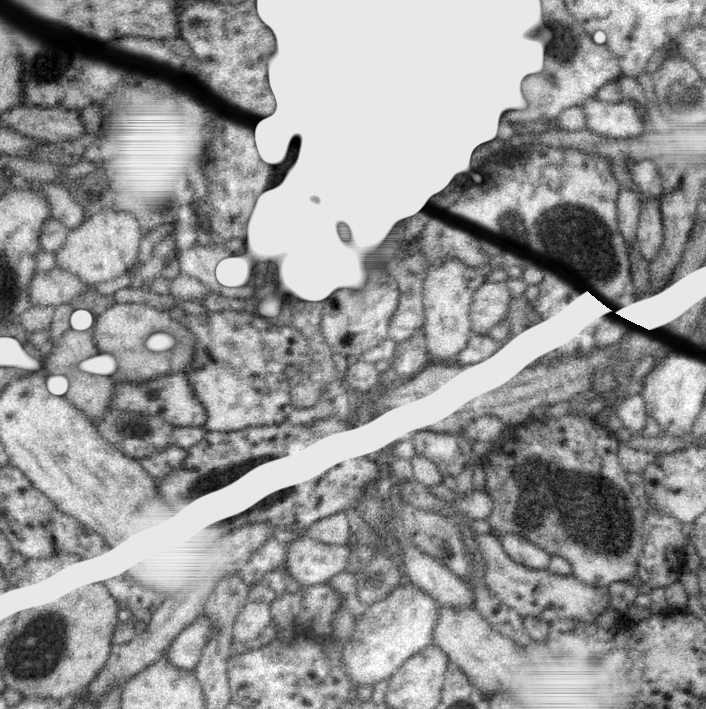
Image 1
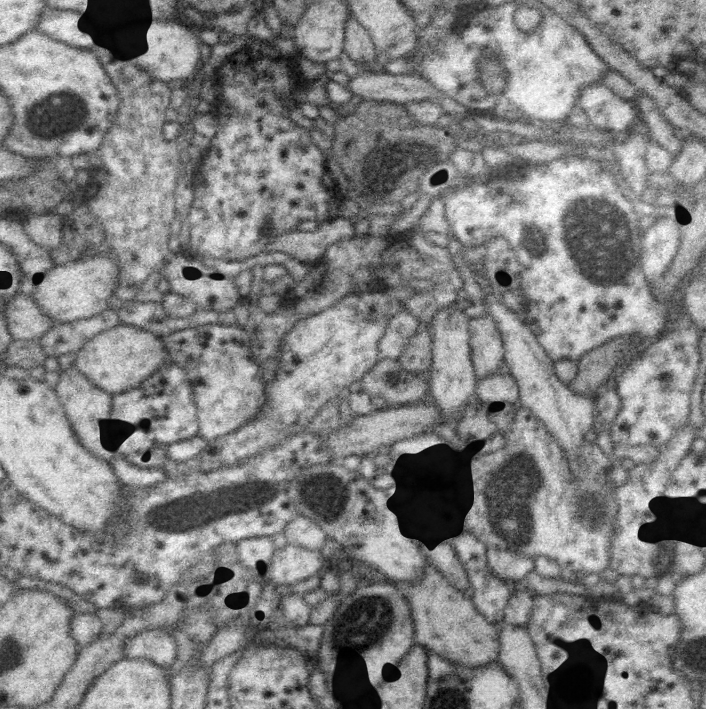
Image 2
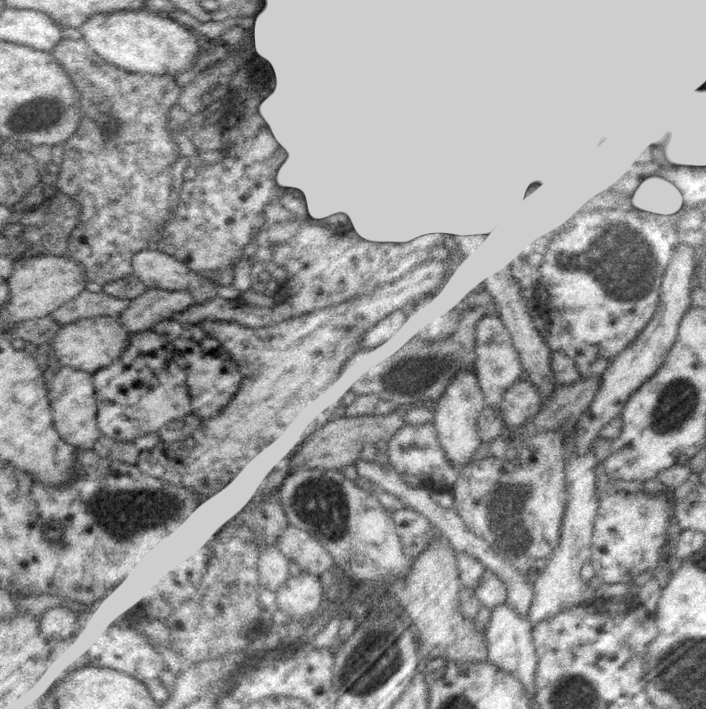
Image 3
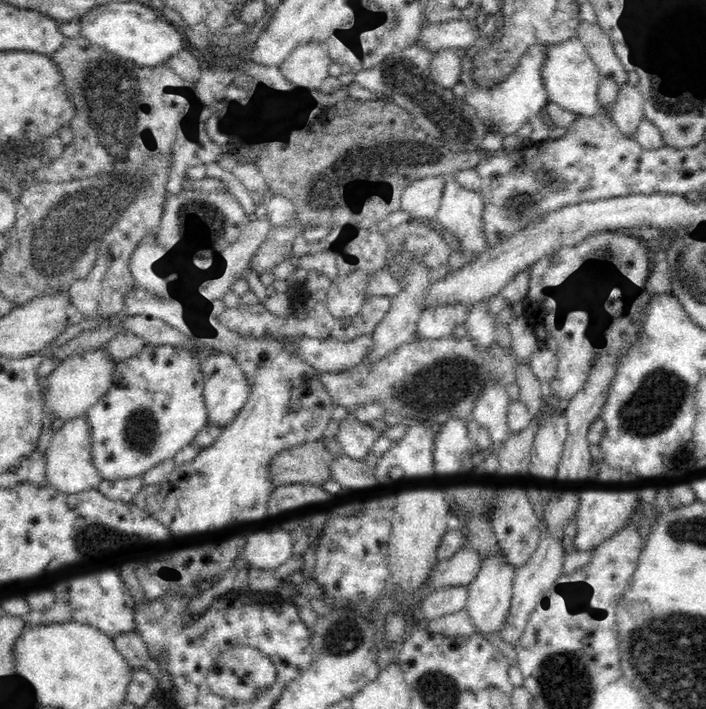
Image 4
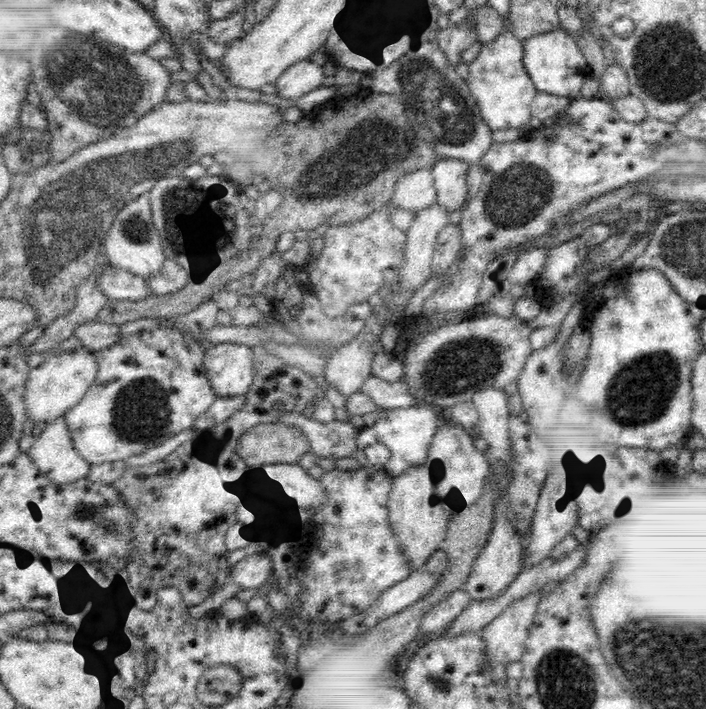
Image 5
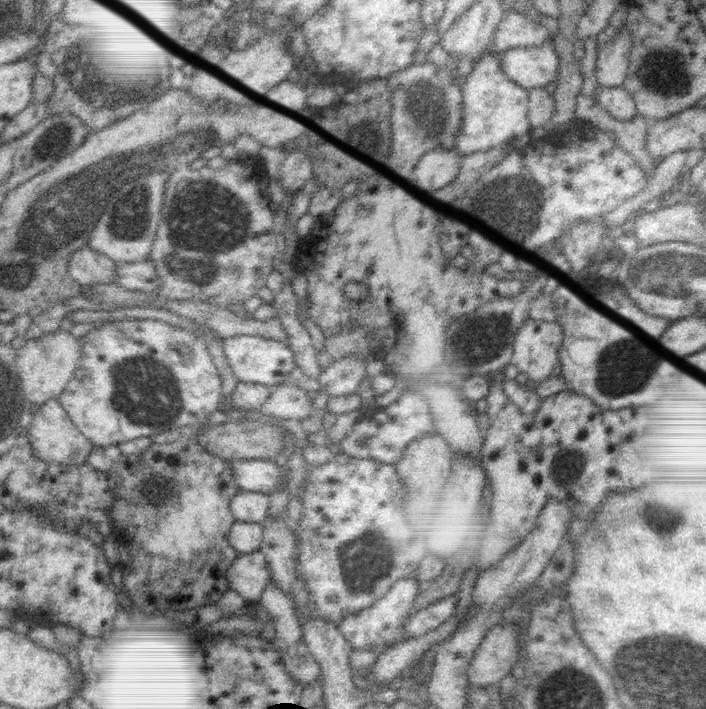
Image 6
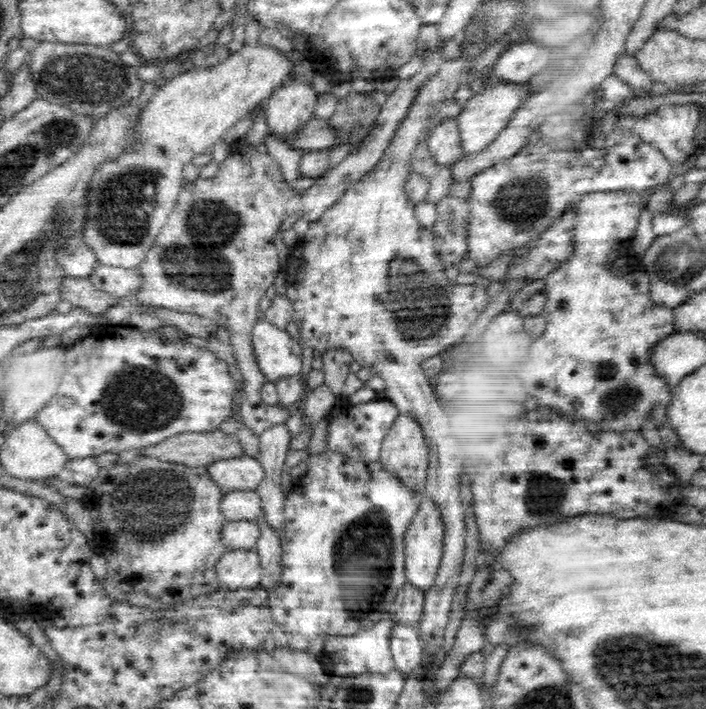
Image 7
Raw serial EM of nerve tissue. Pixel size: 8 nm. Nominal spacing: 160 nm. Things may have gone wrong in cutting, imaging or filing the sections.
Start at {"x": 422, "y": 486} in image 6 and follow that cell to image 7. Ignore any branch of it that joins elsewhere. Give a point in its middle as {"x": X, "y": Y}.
{"x": 404, "y": 451}

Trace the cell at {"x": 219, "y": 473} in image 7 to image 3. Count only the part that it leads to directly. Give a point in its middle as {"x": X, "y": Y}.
{"x": 358, "y": 531}

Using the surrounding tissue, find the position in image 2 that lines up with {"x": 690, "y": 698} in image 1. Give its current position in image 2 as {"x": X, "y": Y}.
{"x": 676, "y": 703}

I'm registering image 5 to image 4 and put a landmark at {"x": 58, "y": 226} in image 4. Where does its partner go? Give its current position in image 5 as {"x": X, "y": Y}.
{"x": 56, "y": 217}

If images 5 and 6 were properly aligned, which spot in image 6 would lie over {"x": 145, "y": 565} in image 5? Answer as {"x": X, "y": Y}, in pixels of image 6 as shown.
{"x": 153, "y": 561}

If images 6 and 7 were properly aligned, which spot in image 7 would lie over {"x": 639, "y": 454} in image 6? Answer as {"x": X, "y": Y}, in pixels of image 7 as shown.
{"x": 631, "y": 496}

